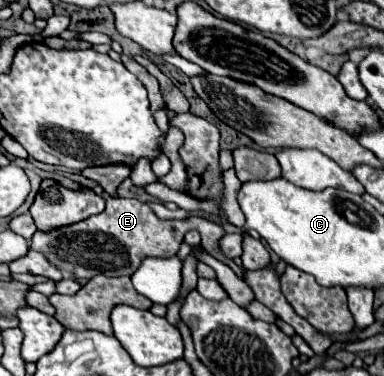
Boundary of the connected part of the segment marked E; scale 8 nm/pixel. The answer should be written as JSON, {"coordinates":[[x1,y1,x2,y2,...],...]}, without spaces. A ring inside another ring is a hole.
{"coordinates":[[108,197,106,209,94,217,52,231,38,229,36,235,32,237,30,247,44,253,50,265,54,265,60,271,70,271,76,279,92,279,94,275,120,277,120,275,132,275,146,255,174,257,178,253,178,247,182,245,184,235,190,229,198,229,204,239,204,247,210,249,210,253,216,259,228,263,238,277,242,277,242,267,238,267,230,259,224,259,216,247,218,239,224,235,222,227,198,217,186,217,182,221,162,221,154,215,154,211,146,203,138,199]]}

